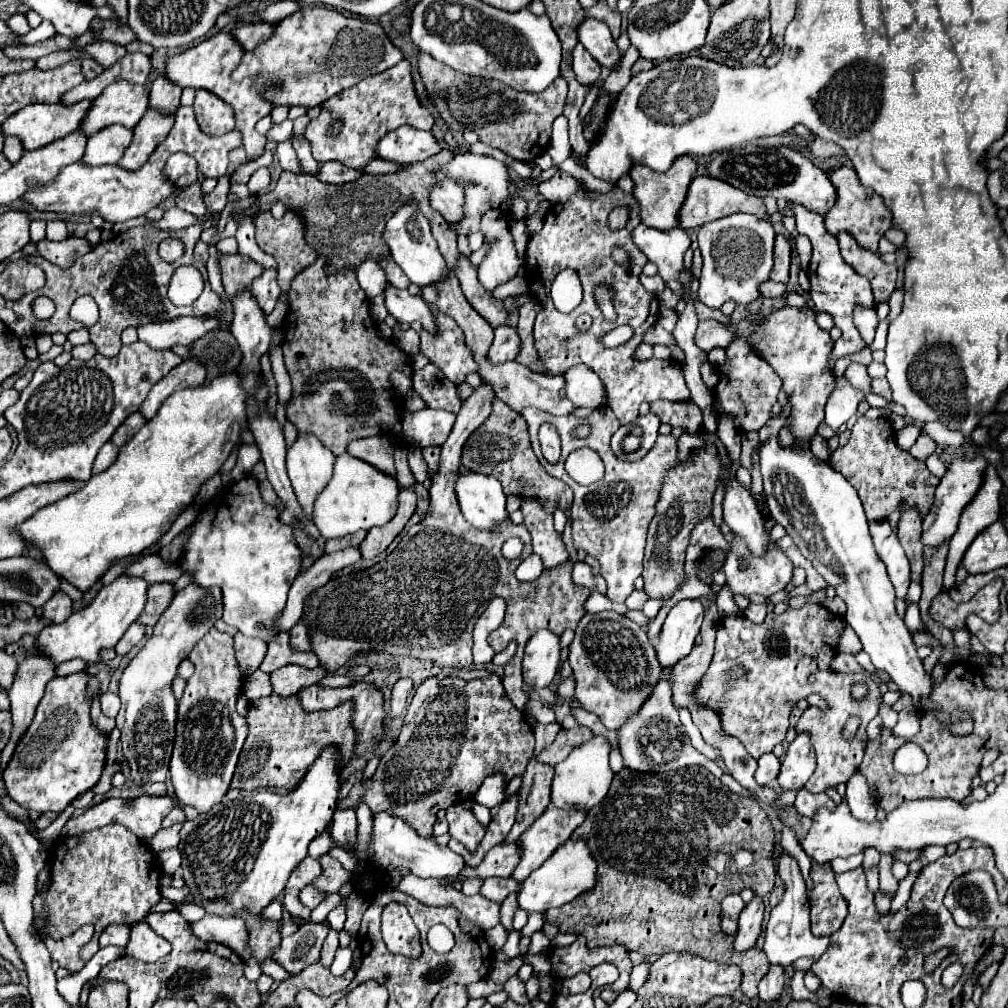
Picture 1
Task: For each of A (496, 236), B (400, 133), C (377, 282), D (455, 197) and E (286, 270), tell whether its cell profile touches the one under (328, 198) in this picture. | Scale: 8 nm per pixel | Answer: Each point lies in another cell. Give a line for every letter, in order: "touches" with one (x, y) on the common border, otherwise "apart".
A: touches (447, 162)
B: touches (425, 159)
C: touches (365, 260)
D: touches (431, 205)
E: touches (303, 230)

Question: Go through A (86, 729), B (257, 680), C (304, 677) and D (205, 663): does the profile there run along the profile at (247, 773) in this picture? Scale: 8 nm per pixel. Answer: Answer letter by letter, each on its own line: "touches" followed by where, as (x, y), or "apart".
A: apart
B: touches (261, 697)
C: touches (283, 696)
D: touches (240, 752)

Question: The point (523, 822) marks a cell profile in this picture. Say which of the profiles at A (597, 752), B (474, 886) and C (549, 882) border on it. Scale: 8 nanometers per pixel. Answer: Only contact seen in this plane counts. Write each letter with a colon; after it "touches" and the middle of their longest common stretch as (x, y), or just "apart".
A: touches (550, 785)
B: apart
C: apart

